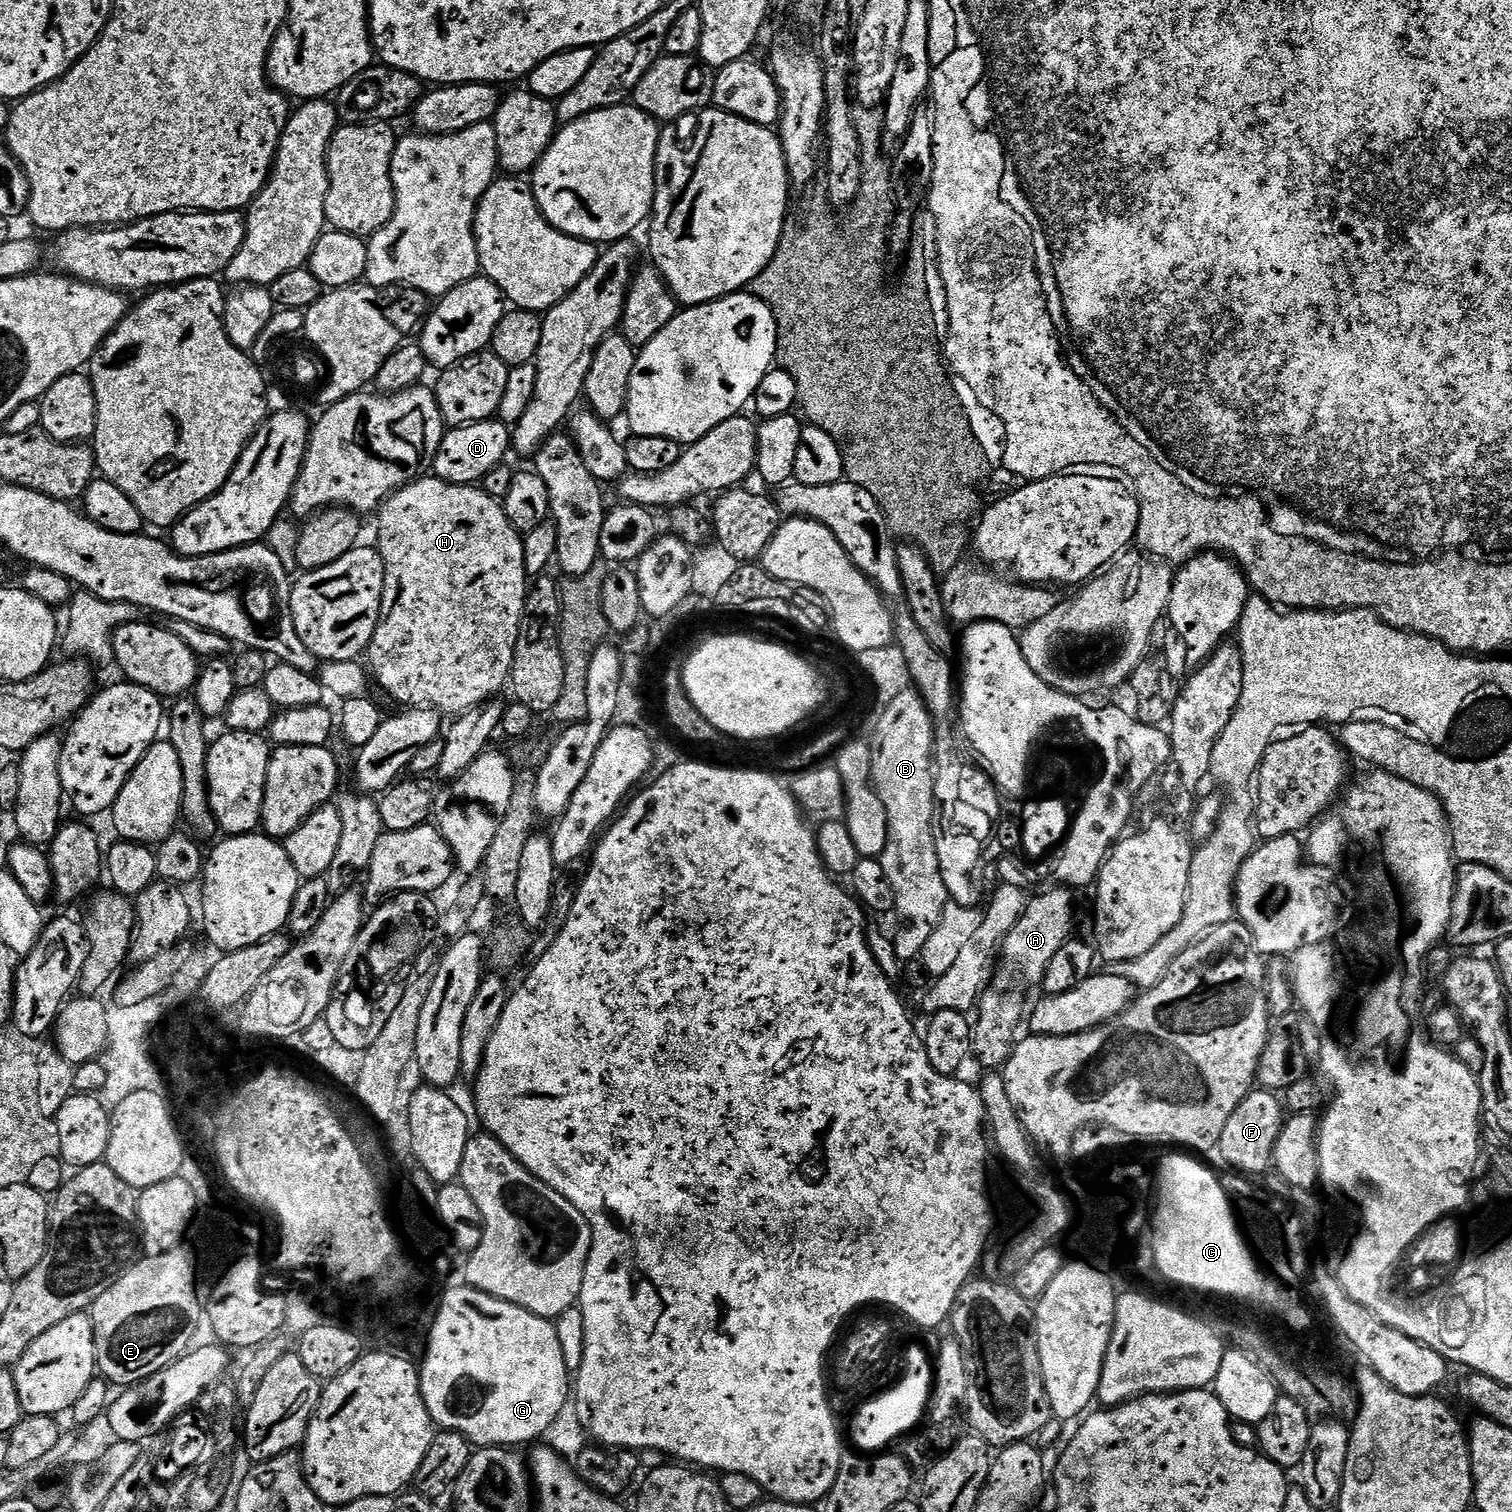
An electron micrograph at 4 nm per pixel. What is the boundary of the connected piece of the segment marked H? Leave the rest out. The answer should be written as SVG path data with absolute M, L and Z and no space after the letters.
M425 474L410 484L405 484L393 492L378 509L380 516L380 544L378 551L384 559L384 597L380 621L374 638L368 644L366 664L371 675L400 703L408 708L435 708L441 714L463 714L472 708L478 708L487 700L493 699L509 683L512 663L516 657L516 647L520 629L524 627L524 617L528 607L530 577L528 561L524 551L524 536L512 525L504 512L504 505L497 497L489 496L483 487L471 484L451 484L439 480L434 474Z

